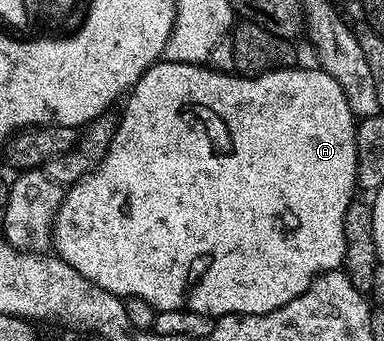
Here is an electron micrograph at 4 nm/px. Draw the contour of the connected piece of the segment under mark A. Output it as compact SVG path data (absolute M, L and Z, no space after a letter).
M159 60L146 74L138 80L128 95L129 103L125 106L125 115L120 115L117 130L113 133L113 139L109 145L109 150L105 153L105 158L97 166L96 170L85 178L79 179L76 184L65 190L65 200L62 202L56 220L53 221L52 249L56 257L62 258L67 264L75 268L87 280L99 284L107 292L116 294L118 298L138 298L147 300L147 304L153 306L154 311L159 310L190 310L200 314L208 314L210 318L216 320L222 318L224 314L266 314L275 312L283 308L283 304L291 304L291 300L298 298L300 294L306 294L309 286L322 274L328 274L330 270L336 270L345 261L345 237L343 236L343 220L347 216L347 208L355 200L353 193L358 193L357 184L357 123L358 119L351 112L351 104L347 104L347 96L343 96L343 88L333 77L323 69L301 70L302 68L290 68L288 70L272 70L266 74L256 76L242 76L236 72L224 74L221 70L208 70L210 67L205 64L183 64L182 62L167 62Z

